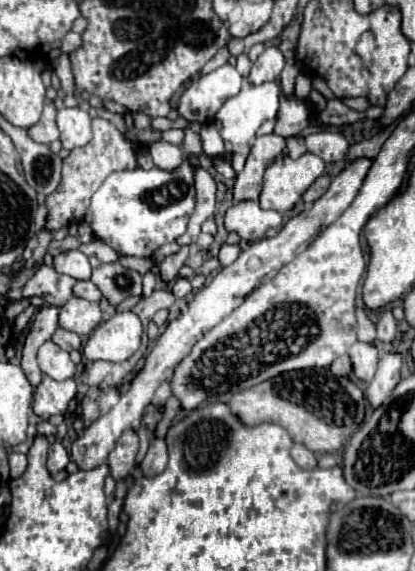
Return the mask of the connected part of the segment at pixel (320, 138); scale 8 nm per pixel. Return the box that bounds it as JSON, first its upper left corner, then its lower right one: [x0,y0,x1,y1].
[304,131,350,163]

